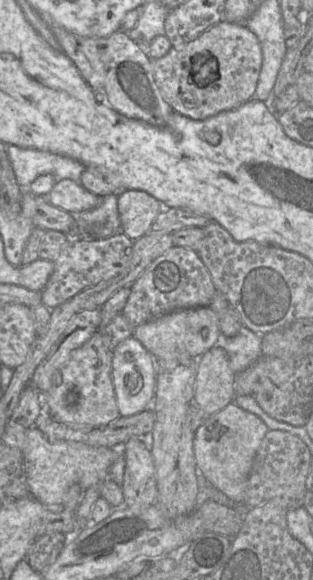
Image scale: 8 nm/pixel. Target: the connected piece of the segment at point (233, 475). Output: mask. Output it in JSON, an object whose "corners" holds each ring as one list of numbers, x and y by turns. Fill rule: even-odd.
{"corners":[[231,402,209,417,194,433,196,467,208,482,233,502,243,500,256,452,269,428,255,414]]}

